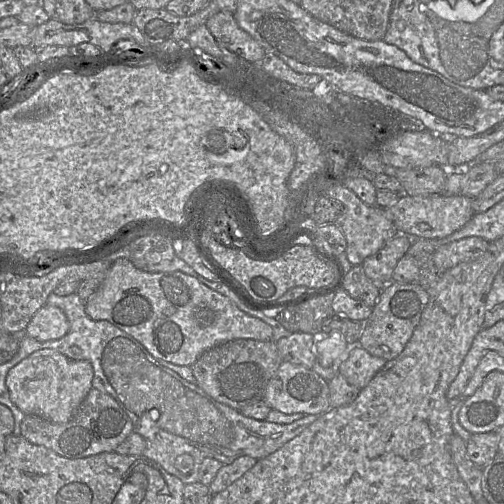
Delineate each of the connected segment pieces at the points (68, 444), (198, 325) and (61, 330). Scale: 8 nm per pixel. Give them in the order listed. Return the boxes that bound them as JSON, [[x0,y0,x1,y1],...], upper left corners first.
[[20,387,134,458],[85,258,273,366],[25,305,69,342]]

